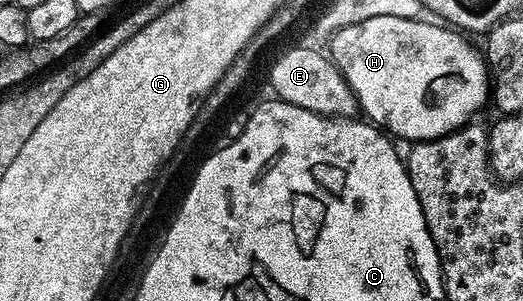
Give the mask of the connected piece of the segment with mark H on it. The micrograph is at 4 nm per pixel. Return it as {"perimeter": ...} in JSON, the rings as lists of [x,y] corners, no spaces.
{"perimeter":[[[373,16],[363,23],[343,26],[329,39],[329,57],[358,98],[361,113],[387,135],[403,138],[406,144],[436,140],[459,130],[485,102],[487,105],[492,94],[492,75],[479,47],[477,50],[469,37],[449,25],[422,21],[421,17]]]}

